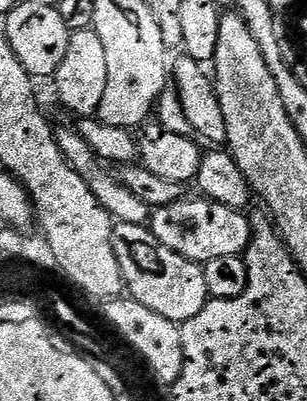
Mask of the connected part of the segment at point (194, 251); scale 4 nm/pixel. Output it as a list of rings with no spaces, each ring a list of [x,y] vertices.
[[[184,198],[177,202],[156,208],[151,215],[149,227],[151,233],[162,244],[169,246],[169,250],[177,250],[185,258],[189,258],[195,264],[208,264],[217,258],[229,258],[230,256],[243,256],[247,245],[251,243],[253,224],[247,220],[238,208],[221,206],[217,202],[206,198],[190,200]]]

